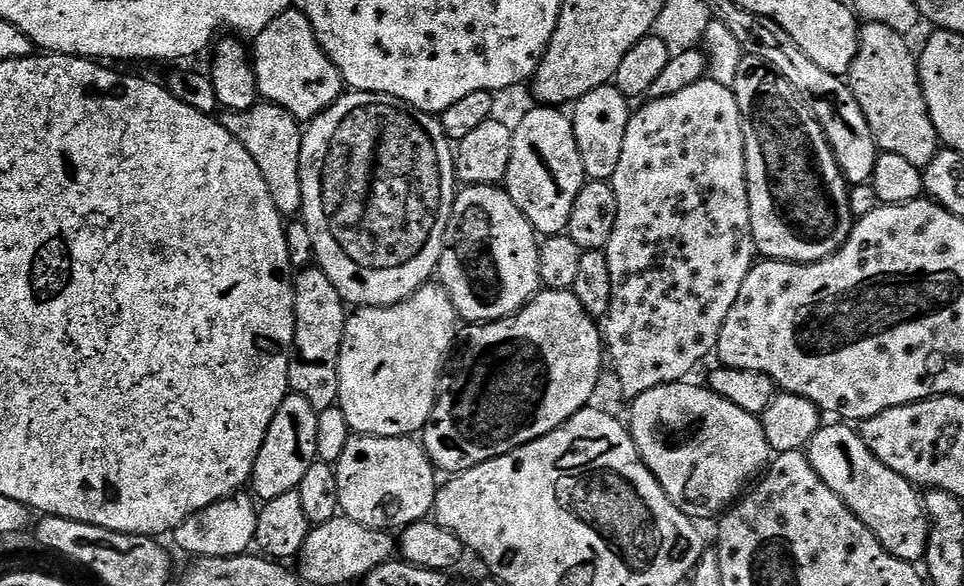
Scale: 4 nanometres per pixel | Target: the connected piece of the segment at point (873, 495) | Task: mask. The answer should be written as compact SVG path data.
M844 422L832 423L836 424L825 423L821 426L808 443L806 455L810 466L814 466L822 482L826 482L826 486L830 486L830 490L842 498L845 506L872 531L874 538L878 538L878 542L891 556L909 562L923 561L928 545L928 515L924 512L924 501L916 485L902 478L902 474L894 474L890 466L882 466L882 462L870 454L870 446L862 442L855 427Z

